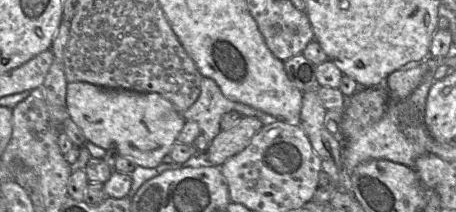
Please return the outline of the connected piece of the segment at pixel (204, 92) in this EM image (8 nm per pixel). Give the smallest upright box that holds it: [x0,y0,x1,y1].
[182,76,281,146]

